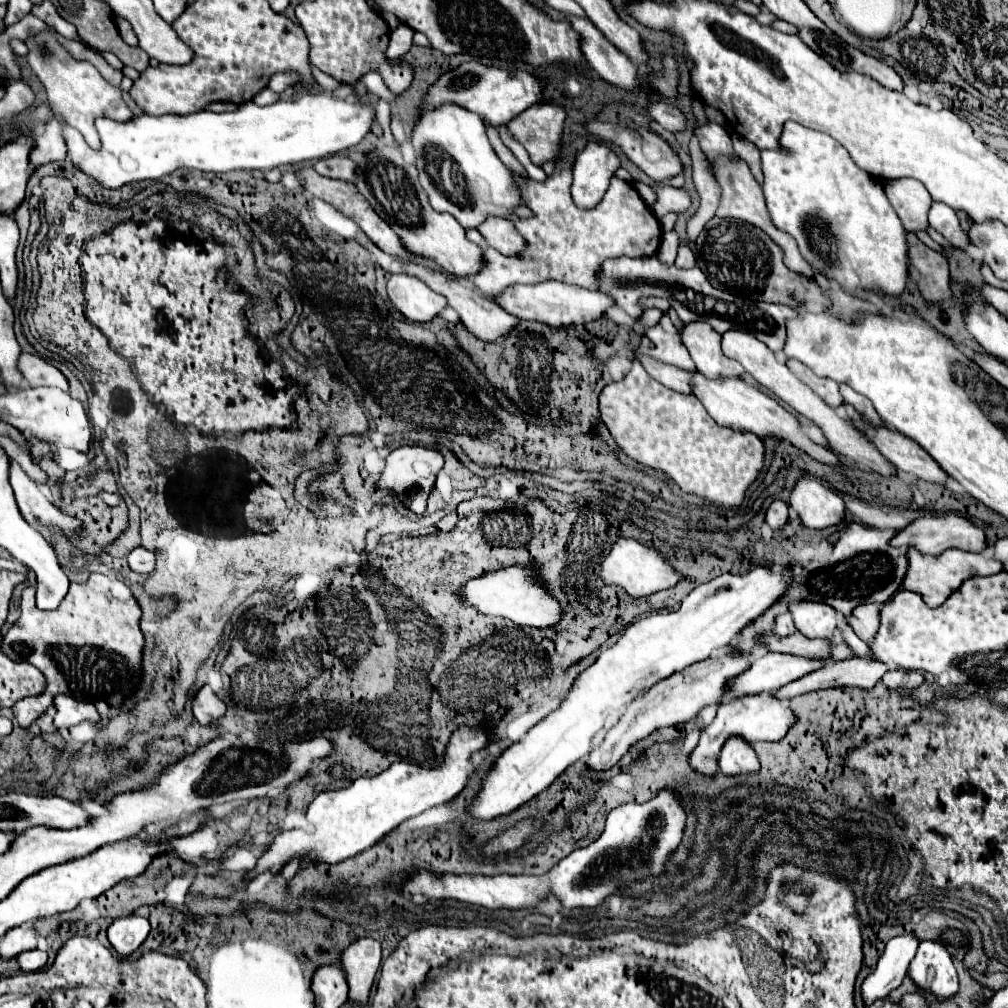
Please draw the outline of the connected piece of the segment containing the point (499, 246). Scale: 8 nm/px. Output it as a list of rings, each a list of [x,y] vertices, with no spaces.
[[[486,218],[486,222],[482,222],[482,226],[478,226],[478,232],[486,240],[486,244],[496,248],[498,252],[512,254],[512,256],[522,254],[524,238],[520,238],[520,234],[516,232],[516,228],[510,220],[506,220],[506,218]]]

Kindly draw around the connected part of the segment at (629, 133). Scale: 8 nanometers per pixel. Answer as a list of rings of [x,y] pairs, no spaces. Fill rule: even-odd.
[[[590,122],[586,124],[588,132],[594,136],[600,136],[602,140],[614,140],[616,144],[620,144],[620,148],[626,152],[626,156],[640,168],[644,170],[654,182],[664,182],[670,176],[676,176],[682,172],[682,160],[678,158],[678,154],[668,146],[666,140],[662,140],[660,136],[656,136],[654,132],[642,130],[638,126],[630,126],[624,128],[620,124],[606,124],[606,122]]]

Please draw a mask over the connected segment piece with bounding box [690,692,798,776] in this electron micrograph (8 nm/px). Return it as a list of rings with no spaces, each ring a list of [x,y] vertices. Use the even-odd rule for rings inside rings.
[[[774,692],[746,694],[746,696],[724,700],[718,704],[718,714],[716,714],[714,722],[704,728],[698,746],[694,748],[694,752],[690,756],[690,764],[700,774],[714,776],[718,772],[718,758],[716,756],[720,754],[726,738],[742,736],[750,744],[754,744],[758,740],[782,740],[786,736],[786,732],[790,730],[790,726],[796,724],[796,720],[798,720],[798,716],[790,710],[788,700],[776,698]]]

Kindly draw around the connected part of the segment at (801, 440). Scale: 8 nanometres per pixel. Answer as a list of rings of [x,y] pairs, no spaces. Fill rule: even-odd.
[[[698,370],[692,372],[692,394],[704,404],[706,412],[722,426],[732,426],[736,430],[750,430],[756,436],[776,436],[776,438],[784,438],[790,444],[802,448],[806,454],[810,454],[812,458],[826,462],[826,464],[834,464],[838,462],[836,454],[832,454],[830,450],[826,450],[824,446],[814,444],[800,428],[800,422],[788,412],[784,410],[774,398],[770,398],[768,394],[760,392],[758,388],[746,384],[740,378],[704,378]]]

